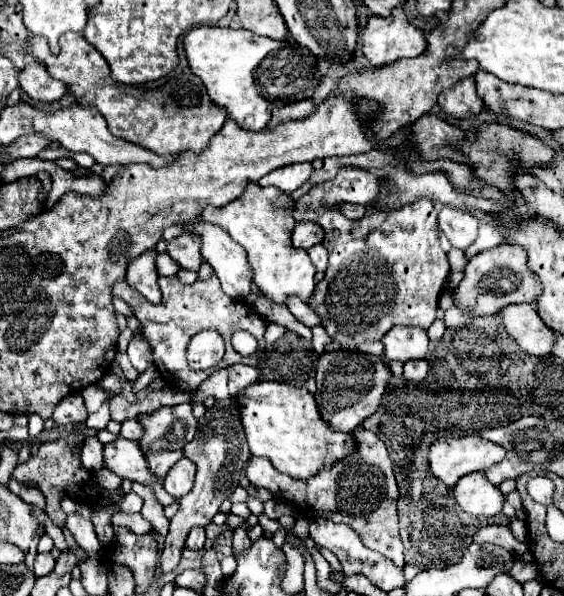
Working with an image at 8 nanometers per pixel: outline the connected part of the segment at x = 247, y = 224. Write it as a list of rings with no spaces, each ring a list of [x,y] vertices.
[[[249,183],[243,195],[233,203],[223,207],[205,207],[201,213],[205,221],[223,227],[231,239],[235,239],[247,251],[253,283],[261,289],[263,295],[279,305],[285,305],[289,295],[297,295],[307,303],[315,289],[315,267],[303,249],[291,247],[291,233],[295,225],[293,211],[295,201],[289,195],[283,195],[283,191],[277,187],[259,187],[257,183]]]

